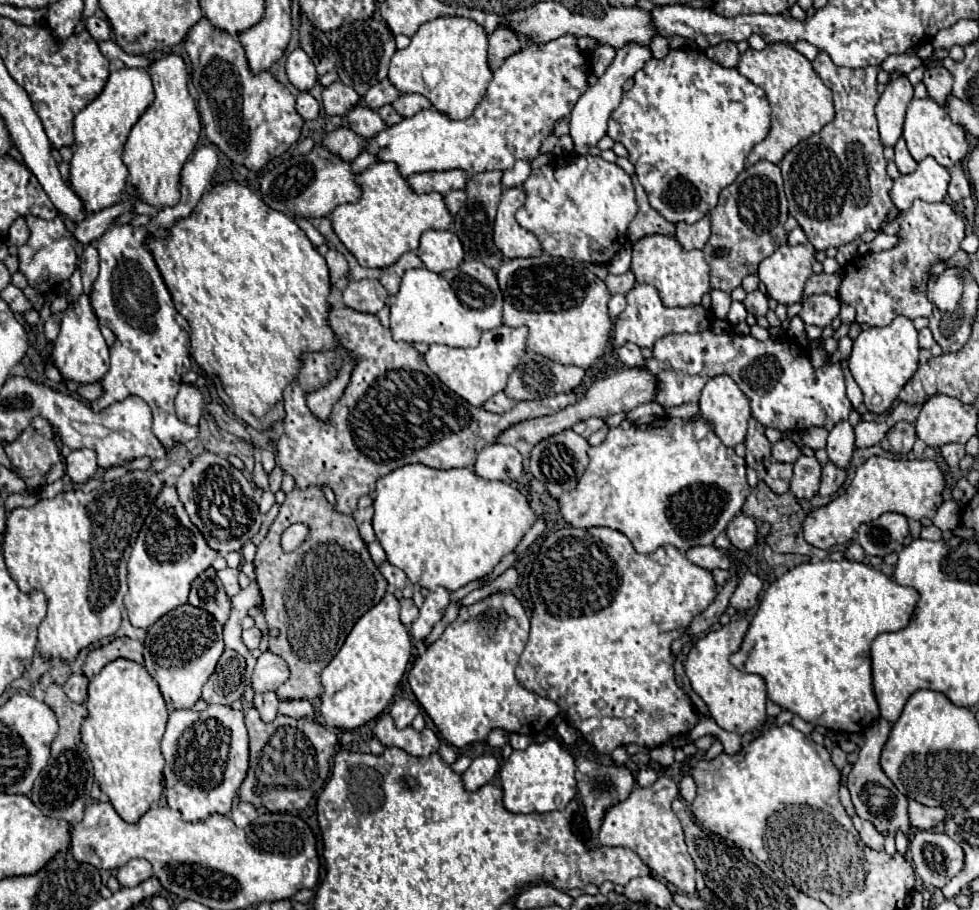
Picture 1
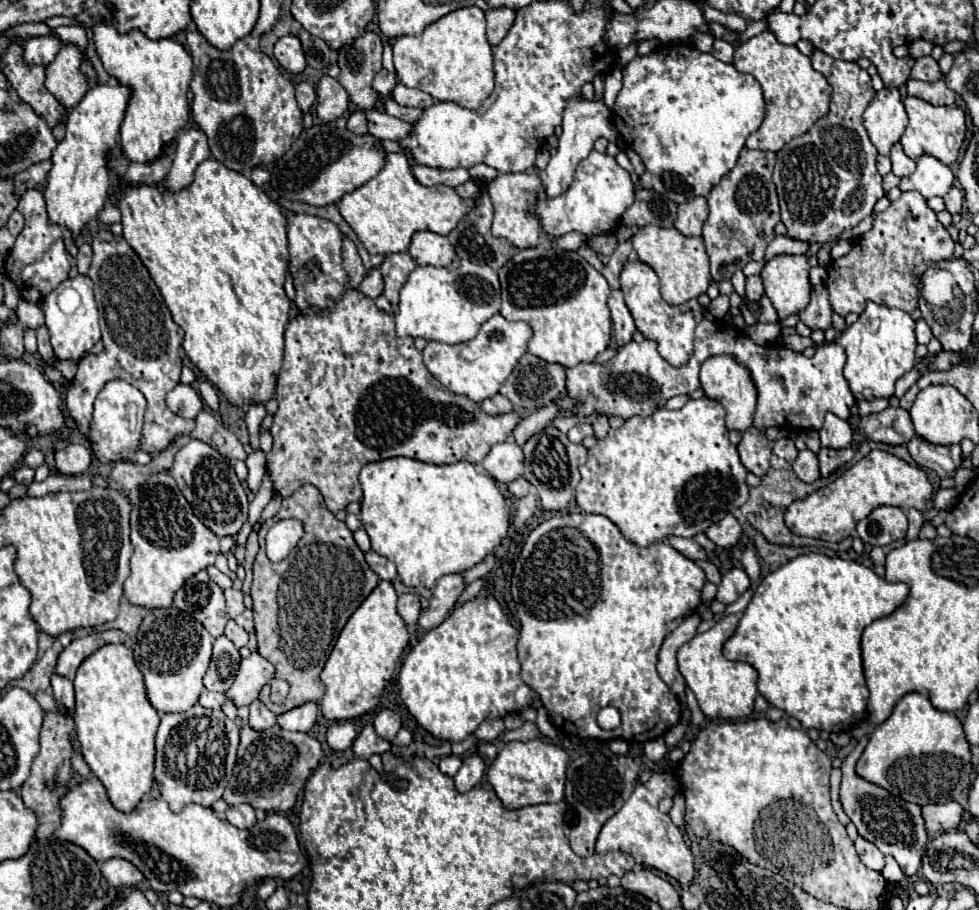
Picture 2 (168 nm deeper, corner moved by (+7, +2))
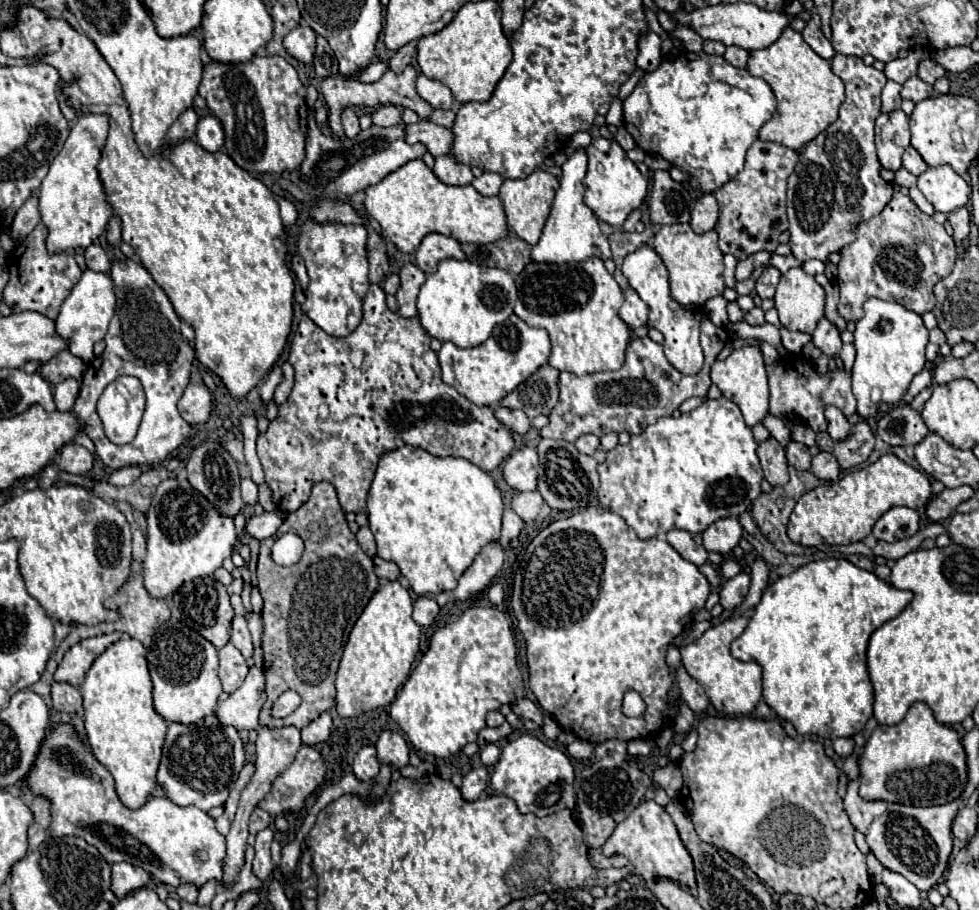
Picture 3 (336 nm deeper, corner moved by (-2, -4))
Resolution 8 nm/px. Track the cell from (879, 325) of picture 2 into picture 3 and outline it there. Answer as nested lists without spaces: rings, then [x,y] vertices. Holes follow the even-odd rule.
[[[871,298],[863,304],[863,318],[855,328],[857,358],[853,366],[853,394],[857,396],[857,414],[865,420],[873,418],[878,405],[899,404],[913,380],[925,366],[925,346],[929,330],[919,314],[897,302]]]

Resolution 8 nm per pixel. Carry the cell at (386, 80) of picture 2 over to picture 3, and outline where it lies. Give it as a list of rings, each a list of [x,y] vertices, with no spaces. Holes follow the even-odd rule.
[[[411,40],[411,42],[409,42],[409,44],[405,44],[403,48],[399,48],[399,50],[395,52],[395,56],[389,60],[391,70],[395,70],[397,74],[399,74],[399,72],[403,72],[403,68],[405,68],[407,64],[411,64],[411,62],[413,62],[415,54],[417,54],[417,40]]]

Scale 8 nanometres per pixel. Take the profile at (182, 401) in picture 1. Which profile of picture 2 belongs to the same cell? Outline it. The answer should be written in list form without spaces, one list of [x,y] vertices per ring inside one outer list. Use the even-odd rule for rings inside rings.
[[[178,384],[174,390],[170,390],[166,396],[166,404],[174,414],[182,418],[196,418],[196,414],[204,406],[198,390],[188,384]]]

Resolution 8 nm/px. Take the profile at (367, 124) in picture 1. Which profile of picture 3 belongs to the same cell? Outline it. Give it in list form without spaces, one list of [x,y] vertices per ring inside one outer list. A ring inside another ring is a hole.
[[[419,120],[417,124],[409,124],[407,142],[423,142],[433,156],[449,154],[453,148],[453,130],[445,126],[437,126],[431,120]]]

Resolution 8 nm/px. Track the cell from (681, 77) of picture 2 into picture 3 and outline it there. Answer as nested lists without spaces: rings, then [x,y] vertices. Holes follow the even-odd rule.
[[[685,52],[673,62],[661,62],[655,72],[645,74],[639,80],[631,96],[623,100],[623,124],[635,138],[637,146],[641,146],[645,152],[661,154],[677,168],[689,172],[691,186],[701,188],[703,192],[715,192],[741,172],[749,146],[753,140],[757,140],[761,126],[775,114],[775,110],[775,94],[763,78],[751,76],[747,70],[731,66],[723,56]]]

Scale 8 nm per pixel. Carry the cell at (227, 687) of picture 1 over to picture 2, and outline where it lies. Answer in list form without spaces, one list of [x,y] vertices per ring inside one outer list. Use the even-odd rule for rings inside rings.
[[[218,636],[214,640],[214,654],[210,660],[210,668],[204,676],[204,686],[212,692],[224,694],[228,686],[232,686],[238,666],[240,666],[240,654],[236,646],[226,636]]]

